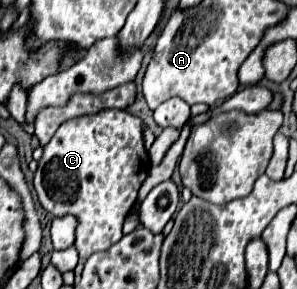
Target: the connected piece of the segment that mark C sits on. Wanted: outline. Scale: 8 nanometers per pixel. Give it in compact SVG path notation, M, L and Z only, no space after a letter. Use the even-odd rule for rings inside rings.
M101 110L89 116L77 116L65 120L49 144L43 146L43 156L39 160L39 168L35 170L35 190L41 206L53 216L75 214L79 218L75 248L81 258L89 258L93 252L111 248L121 236L123 220L127 212L133 208L137 200L139 186L147 178L149 172L149 156L143 146L143 130L141 118L125 112L125 110Z

